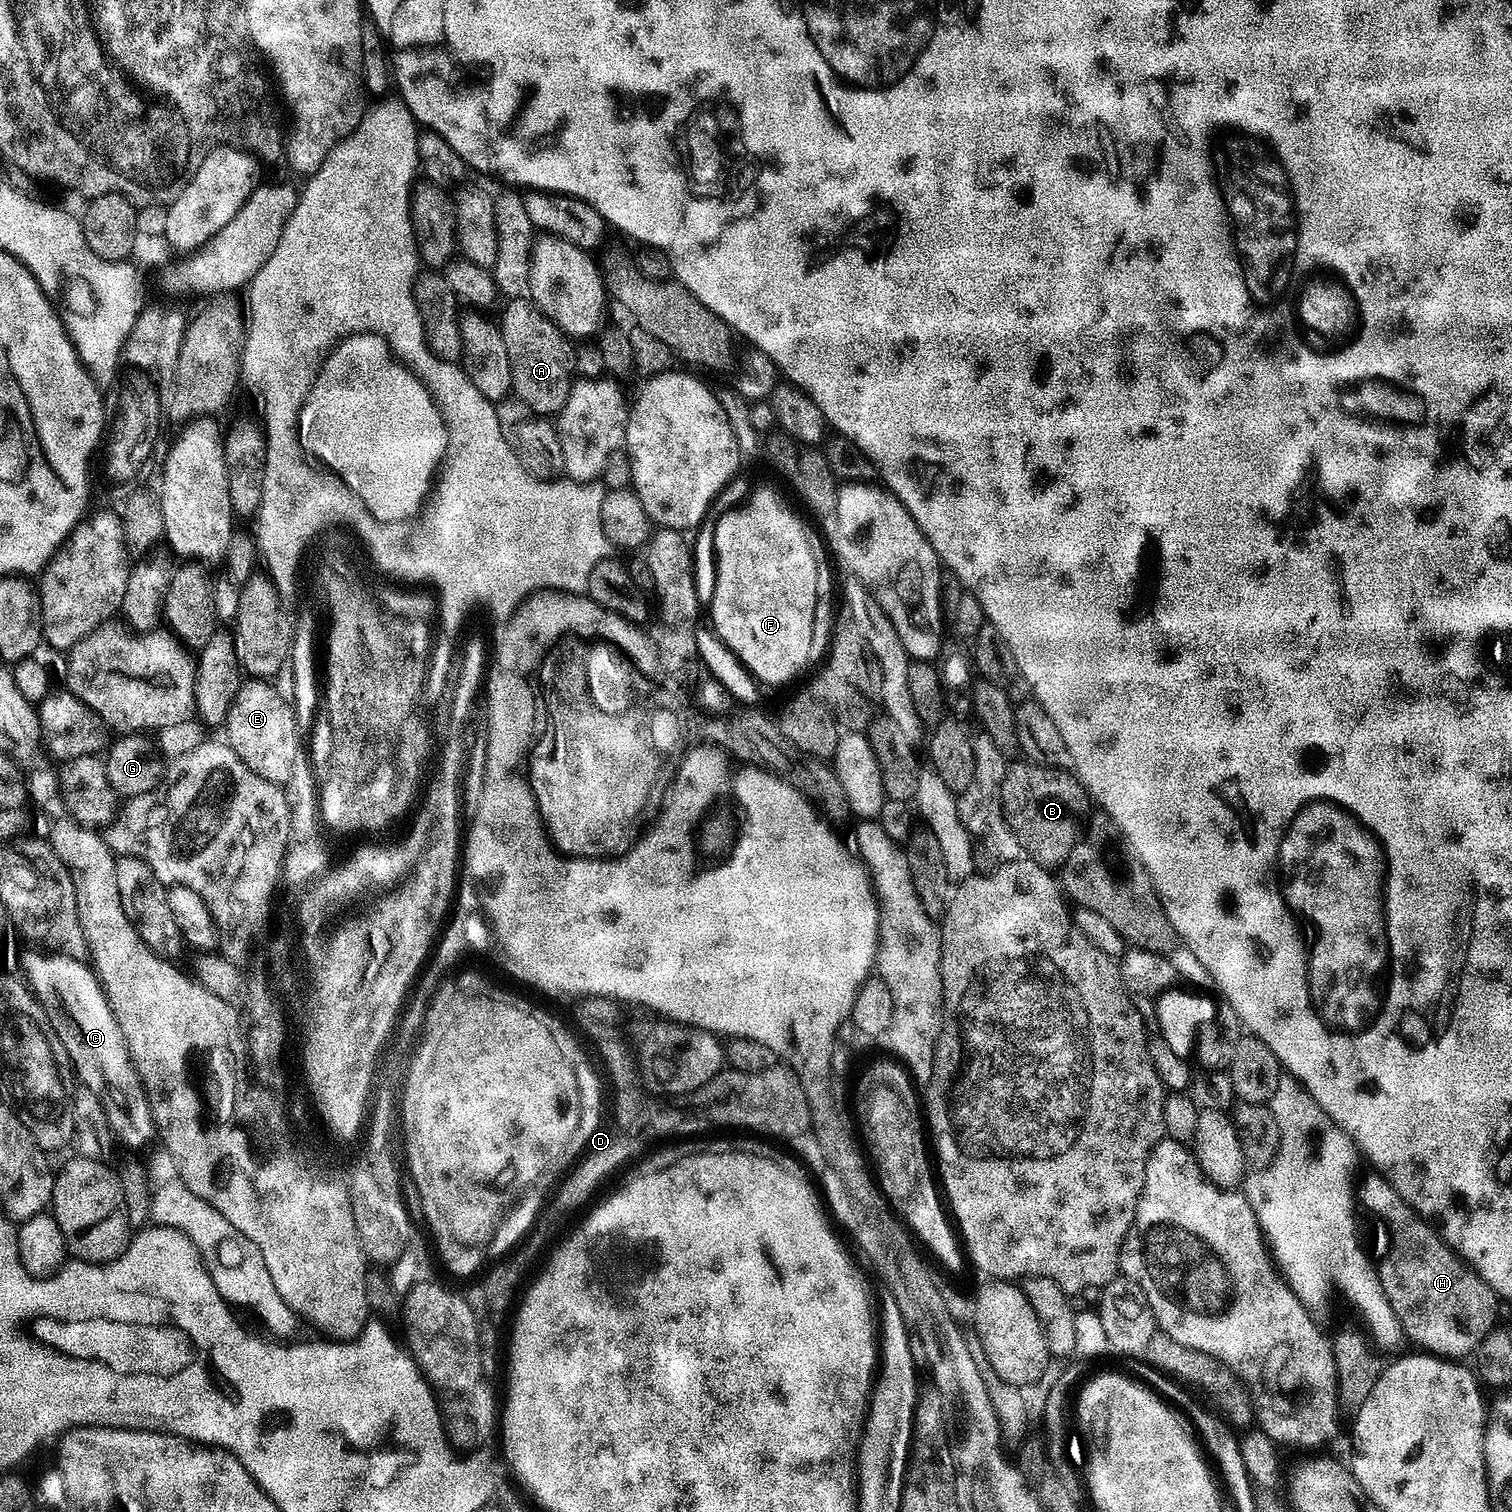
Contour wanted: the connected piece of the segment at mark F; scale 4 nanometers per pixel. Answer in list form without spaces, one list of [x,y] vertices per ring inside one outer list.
[[[758,487],[743,503],[721,514],[716,520],[716,528],[713,530],[713,546],[715,548],[716,585],[711,604],[716,607],[716,624],[720,624],[720,632],[724,632],[719,643],[723,645],[731,655],[735,656],[741,665],[748,667],[749,677],[764,676],[764,680],[780,680],[785,686],[792,684],[792,679],[809,667],[809,645],[811,626],[814,625],[815,590],[817,589],[818,570],[816,569],[818,557],[812,553],[812,544],[808,541],[808,532],[804,524],[784,505],[784,500],[772,488]]]

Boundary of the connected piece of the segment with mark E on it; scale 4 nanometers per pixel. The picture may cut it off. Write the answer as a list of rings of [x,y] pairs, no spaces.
[[[248,678],[243,681],[228,711],[226,742],[266,782],[285,785],[291,778],[292,755],[295,753],[295,710],[289,697],[264,678]]]

